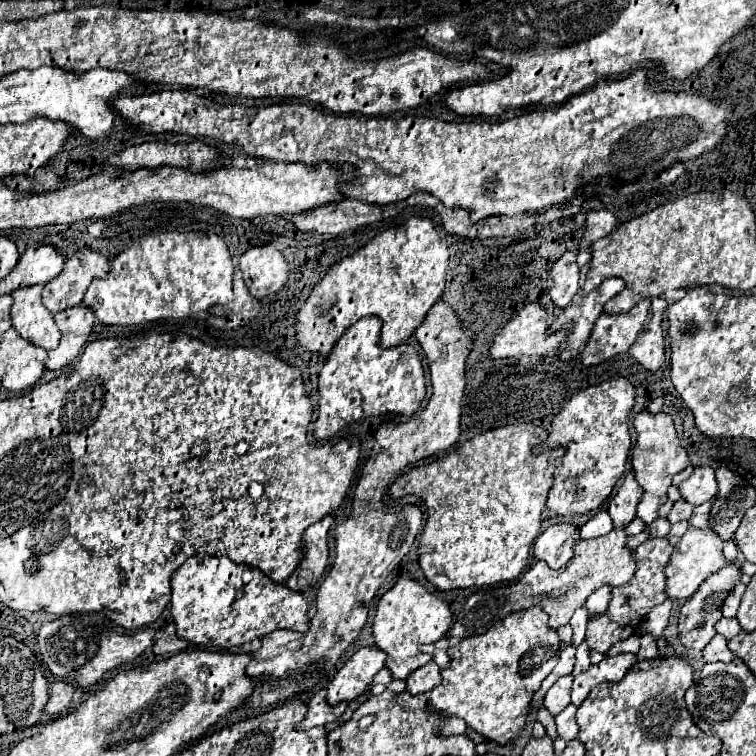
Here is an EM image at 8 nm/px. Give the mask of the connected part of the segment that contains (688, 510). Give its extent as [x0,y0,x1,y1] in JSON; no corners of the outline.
[666,498,694,524]

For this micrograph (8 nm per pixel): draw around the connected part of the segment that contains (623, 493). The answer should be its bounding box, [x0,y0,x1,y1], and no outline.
[608,472,644,526]

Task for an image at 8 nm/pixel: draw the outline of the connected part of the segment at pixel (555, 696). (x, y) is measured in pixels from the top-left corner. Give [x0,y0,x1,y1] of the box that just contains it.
[544,676,572,716]

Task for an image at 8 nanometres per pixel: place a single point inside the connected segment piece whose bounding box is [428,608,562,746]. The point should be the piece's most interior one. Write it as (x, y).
(492, 678)

